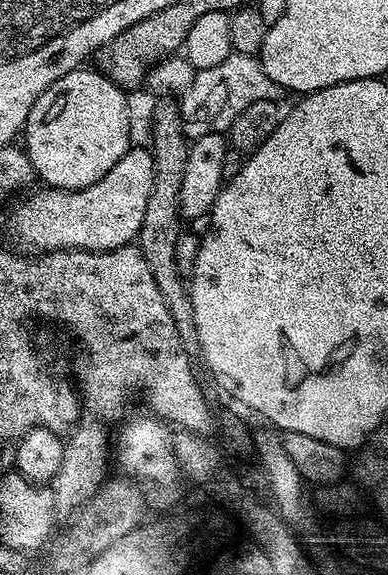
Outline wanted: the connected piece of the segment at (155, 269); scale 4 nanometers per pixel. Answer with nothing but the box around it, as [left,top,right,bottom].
[136,104,199,358]

